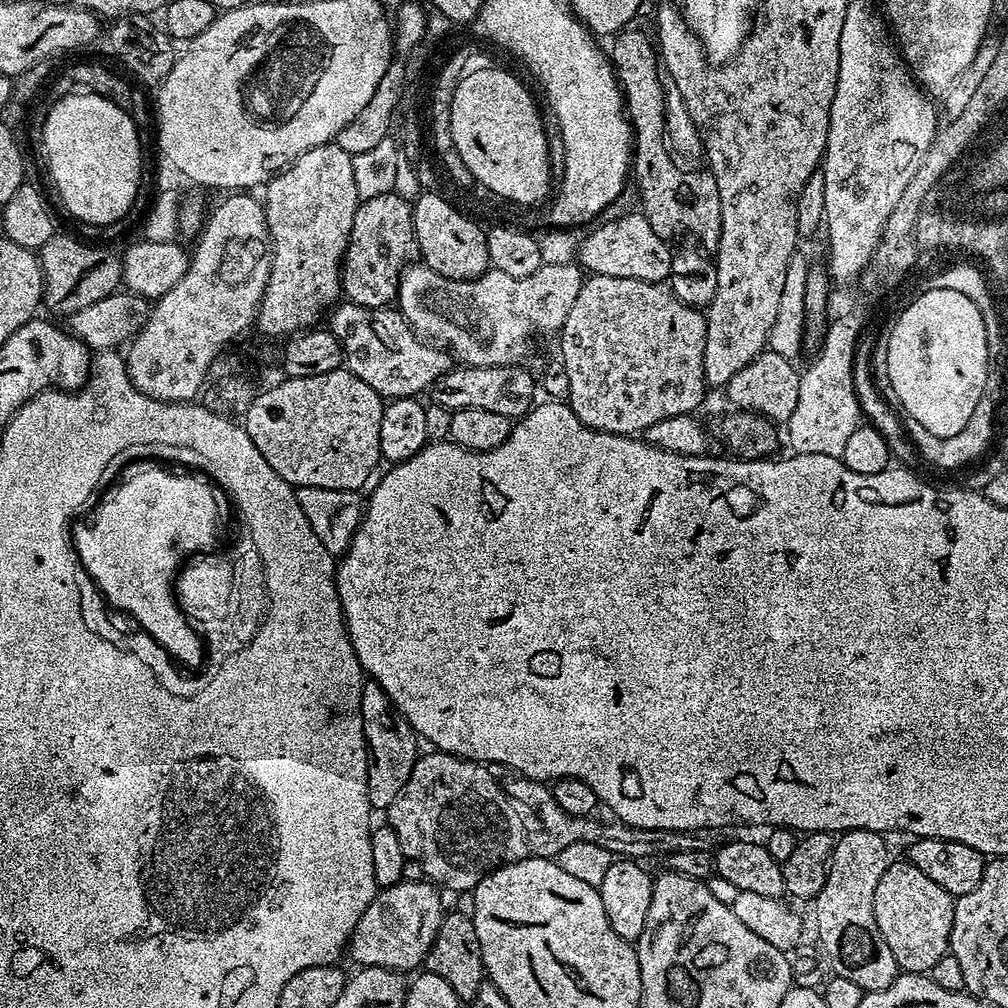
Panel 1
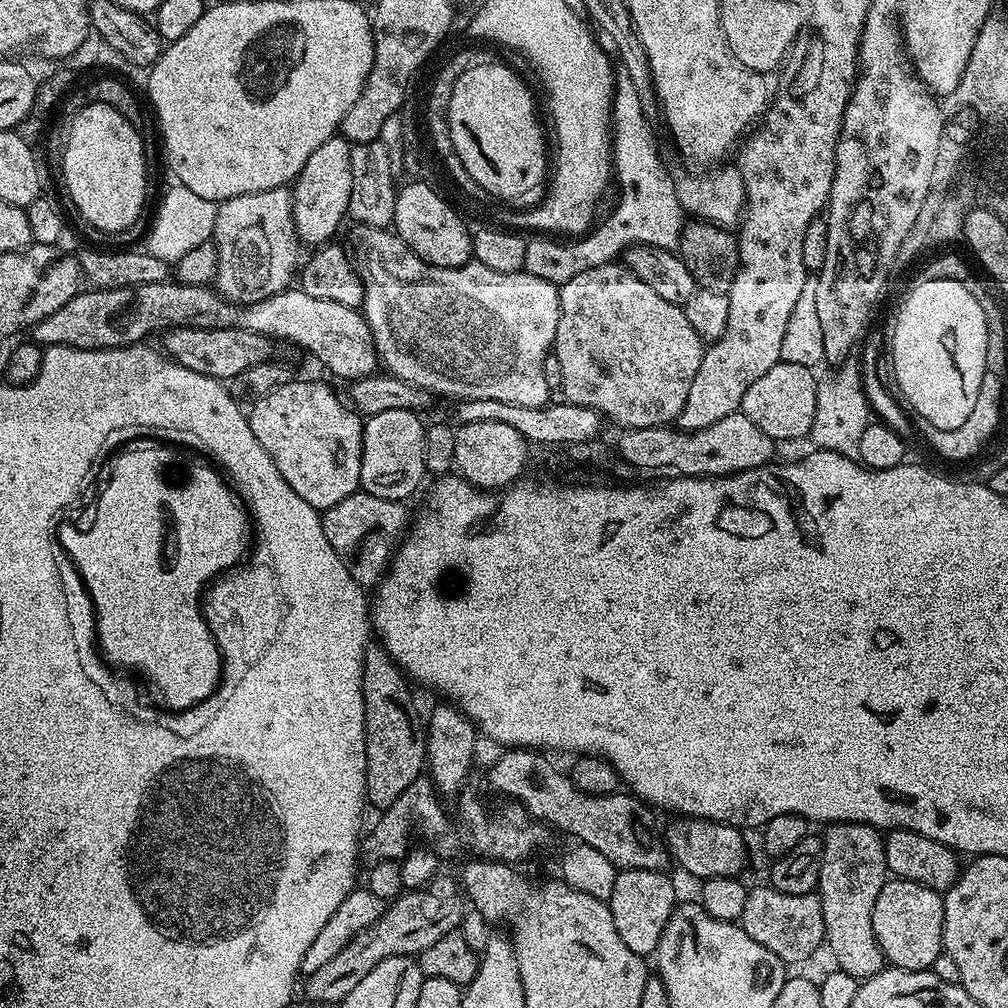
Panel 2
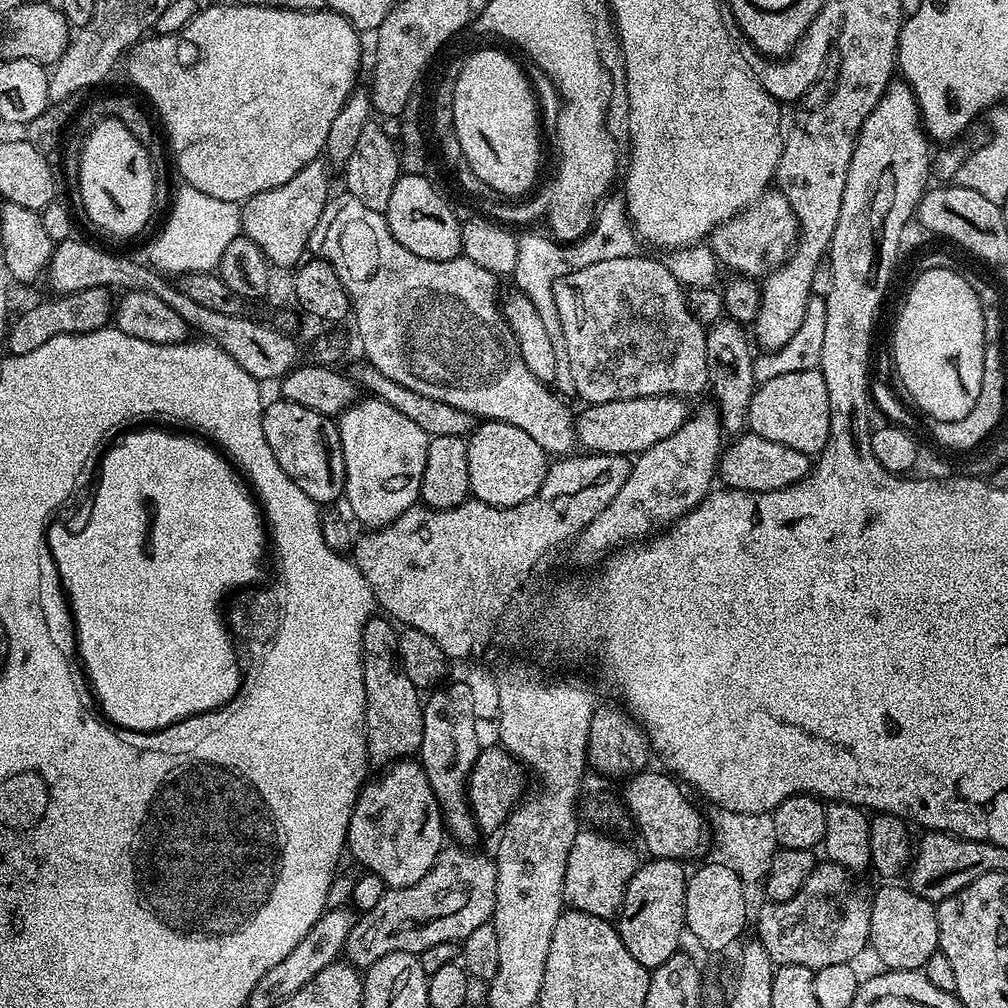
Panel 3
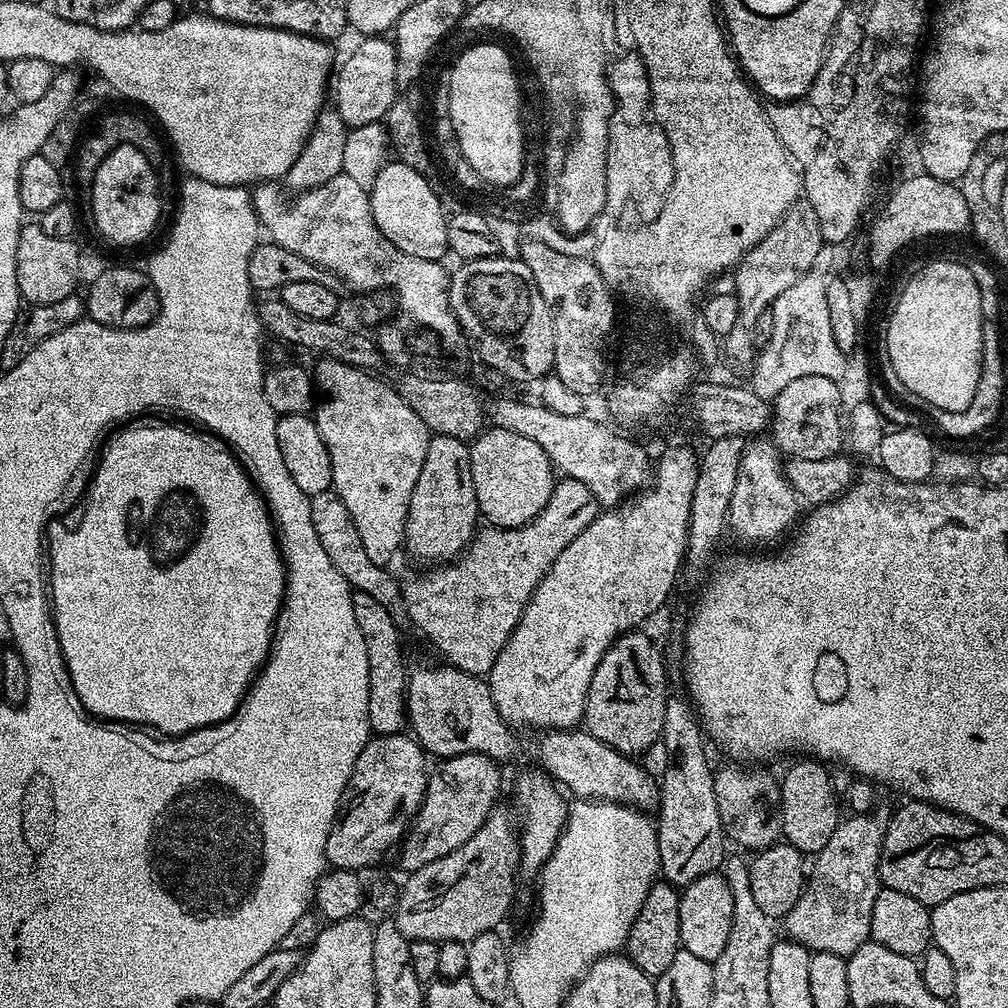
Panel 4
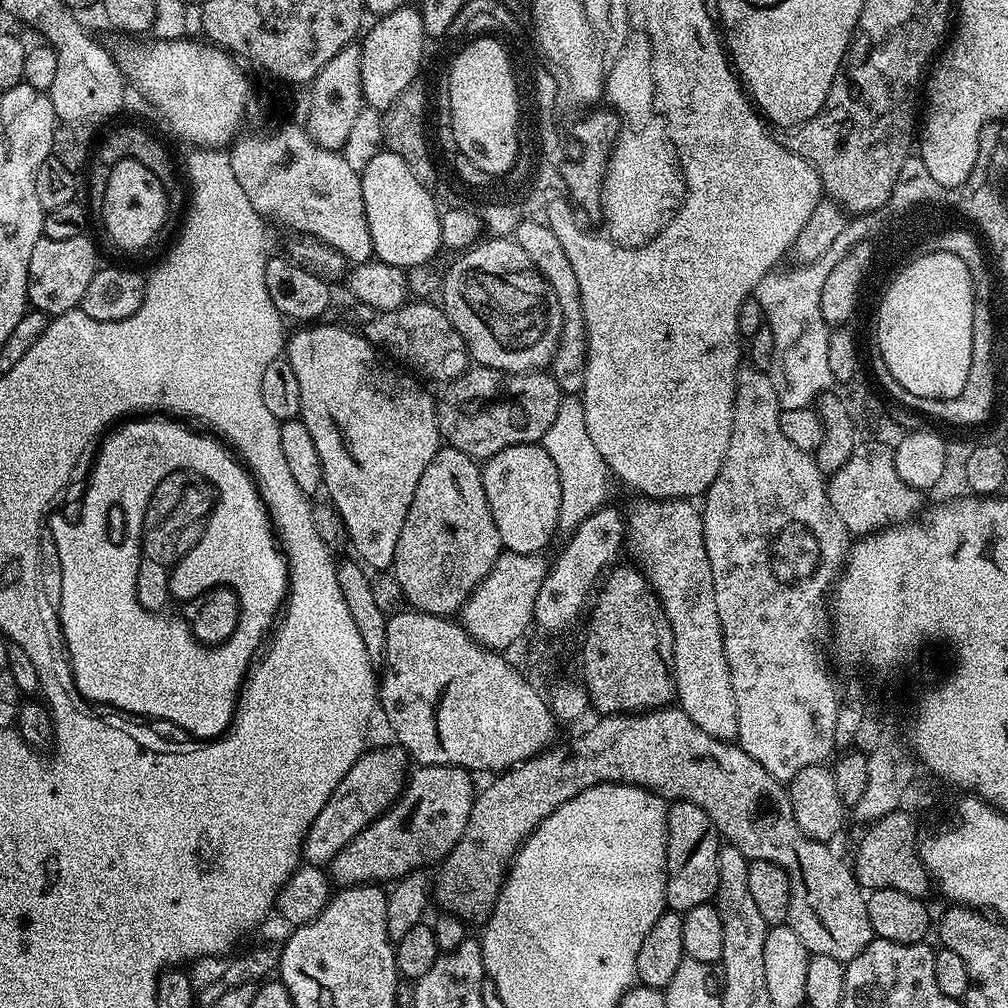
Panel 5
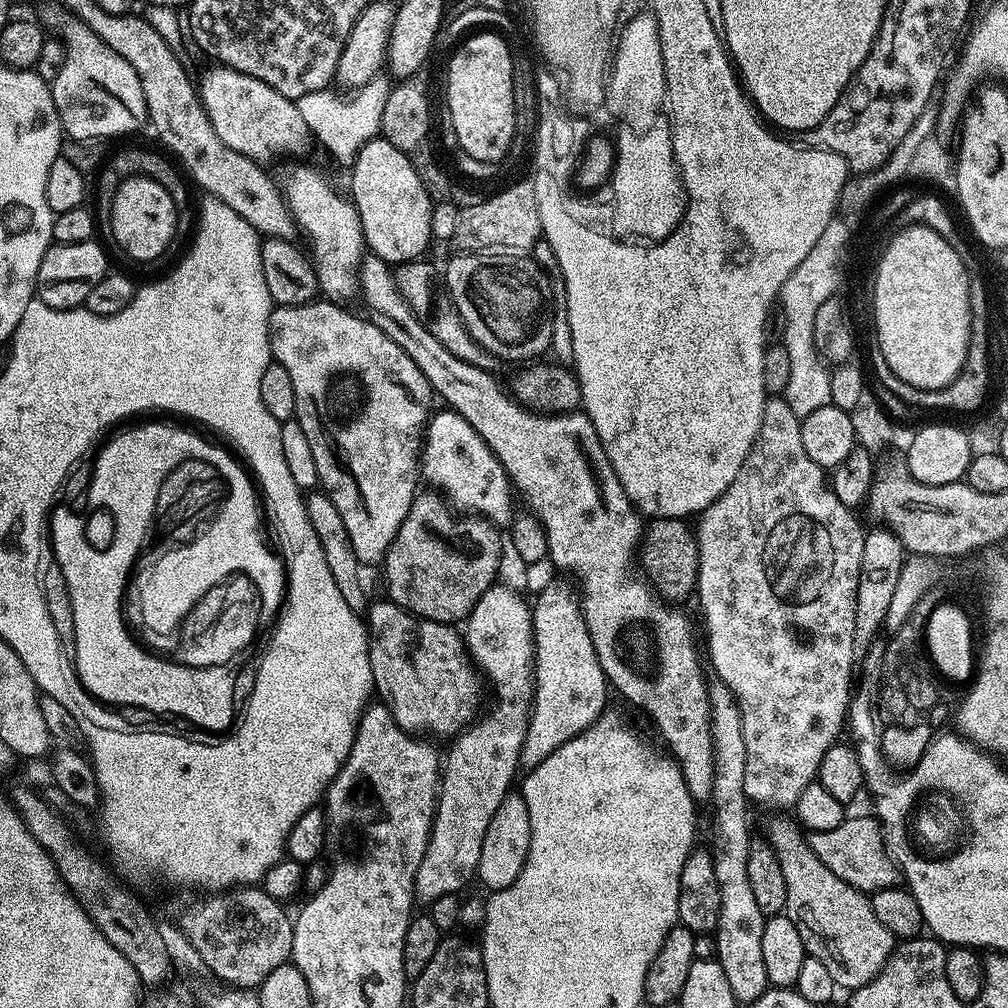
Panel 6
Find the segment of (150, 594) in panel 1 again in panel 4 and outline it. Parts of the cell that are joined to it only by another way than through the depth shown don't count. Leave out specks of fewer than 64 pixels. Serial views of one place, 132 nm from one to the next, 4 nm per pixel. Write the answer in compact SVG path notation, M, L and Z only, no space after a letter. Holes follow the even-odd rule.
M156 424L153 428L127 428L120 430L125 432L117 431L103 445L102 455L95 465L86 492L88 505L84 508L80 525L73 532L67 532L62 525L52 522L46 529L46 556L50 561L50 607L52 619L56 622L60 649L84 709L104 722L157 728L152 730L165 737L175 738L193 732L195 728L220 724L235 714L240 701L244 699L244 693L268 659L274 625L280 615L280 606L284 603L286 565L278 547L273 517L256 491L256 485L248 479L248 473L241 468L240 461L227 447L215 448L207 435L199 436L188 428L175 428L172 424Z

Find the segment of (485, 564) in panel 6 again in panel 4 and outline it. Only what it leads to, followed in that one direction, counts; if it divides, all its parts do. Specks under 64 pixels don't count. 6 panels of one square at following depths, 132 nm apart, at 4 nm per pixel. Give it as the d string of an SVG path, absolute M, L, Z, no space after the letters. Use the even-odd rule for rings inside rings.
M433 435L428 441L426 446L426 462L422 462L422 470L418 474L418 482L414 485L414 494L410 494L410 506L408 507L408 513L406 514L406 526L404 527L404 542L403 547L408 548L408 552L416 560L429 560L427 563L432 566L439 565L441 562L451 562L463 553L464 549L468 547L472 542L472 537L476 535L478 531L478 523L481 519L480 507L476 501L476 495L474 494L474 474L470 474L470 454L468 453L469 445L463 440L458 438L450 438L449 436Z

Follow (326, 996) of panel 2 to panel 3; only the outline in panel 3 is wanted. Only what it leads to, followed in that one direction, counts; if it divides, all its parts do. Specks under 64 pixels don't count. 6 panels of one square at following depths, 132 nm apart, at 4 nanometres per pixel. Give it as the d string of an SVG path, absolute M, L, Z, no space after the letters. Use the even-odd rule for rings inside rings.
M445 847L422 882L385 890L374 910L363 913L348 932L343 950L347 963L366 970L386 954L419 954L439 943L462 942L476 927L489 923L496 893L496 862L491 855L472 851L476 850Z

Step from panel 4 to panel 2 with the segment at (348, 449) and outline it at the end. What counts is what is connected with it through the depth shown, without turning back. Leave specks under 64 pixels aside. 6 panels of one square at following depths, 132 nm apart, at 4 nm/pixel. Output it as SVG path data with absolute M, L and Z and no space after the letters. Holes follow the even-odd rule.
M382 410L382 414L374 414L364 420L364 441L362 442L362 470L360 471L360 487L363 491L374 494L374 498L407 501L408 495L426 476L424 466L424 430L425 421L412 410Z

